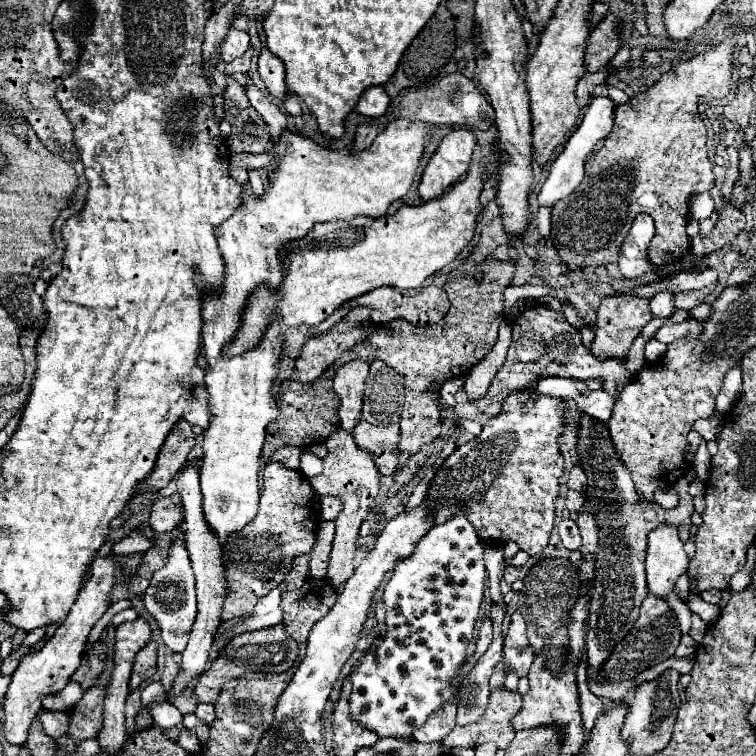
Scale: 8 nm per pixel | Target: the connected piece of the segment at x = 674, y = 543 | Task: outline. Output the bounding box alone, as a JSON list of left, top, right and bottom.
[646,525,690,599]

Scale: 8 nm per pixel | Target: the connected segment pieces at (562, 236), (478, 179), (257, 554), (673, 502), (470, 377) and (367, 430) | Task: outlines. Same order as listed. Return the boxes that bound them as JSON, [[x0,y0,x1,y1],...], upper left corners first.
[[552,37,736,271],[222,165,482,359],[220,463,318,621],[654,489,678,509],[464,321,512,401],[354,419,398,475]]

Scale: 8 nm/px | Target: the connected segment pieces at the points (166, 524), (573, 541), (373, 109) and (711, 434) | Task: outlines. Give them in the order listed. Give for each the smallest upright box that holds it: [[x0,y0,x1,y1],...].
[[148,497,182,533],[558,519,582,549],[356,85,390,117],[692,419,720,441]]

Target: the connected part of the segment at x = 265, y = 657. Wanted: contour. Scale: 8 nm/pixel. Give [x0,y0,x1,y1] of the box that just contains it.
[194,625,298,703]

